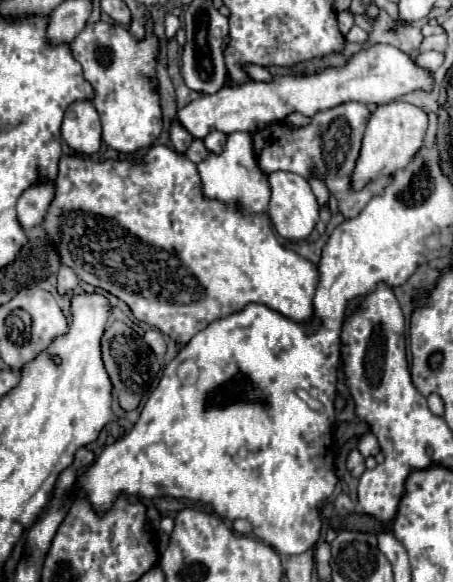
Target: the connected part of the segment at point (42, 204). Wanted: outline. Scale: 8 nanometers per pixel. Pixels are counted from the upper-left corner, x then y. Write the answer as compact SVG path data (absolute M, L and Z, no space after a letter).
M43 181L31 189L27 189L17 203L17 219L23 231L39 225L55 197L55 189L49 181Z

